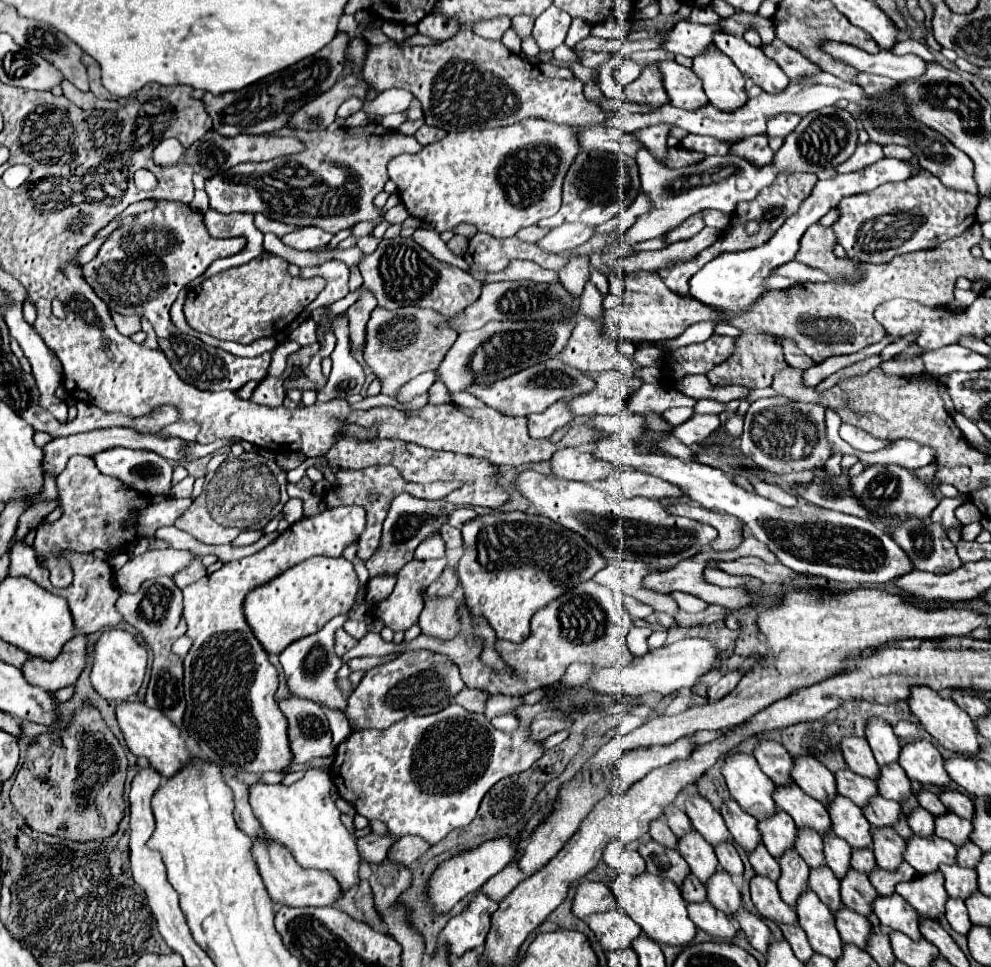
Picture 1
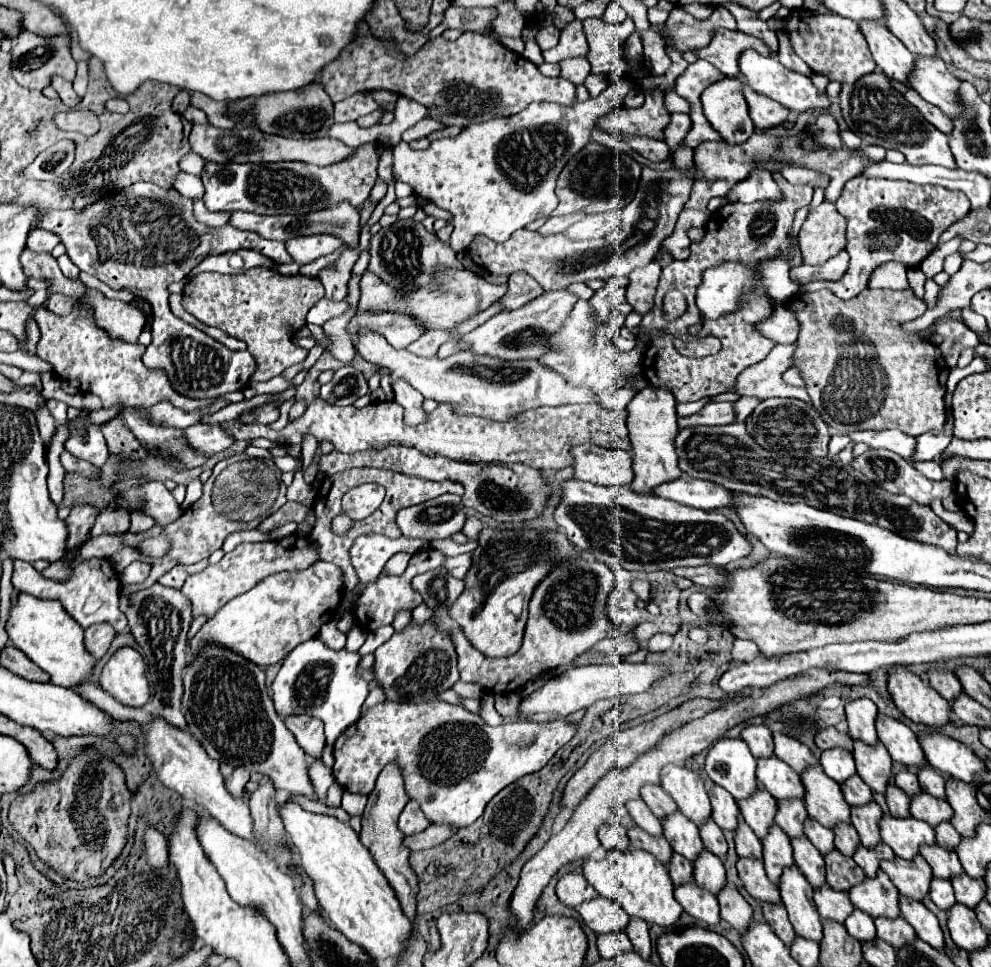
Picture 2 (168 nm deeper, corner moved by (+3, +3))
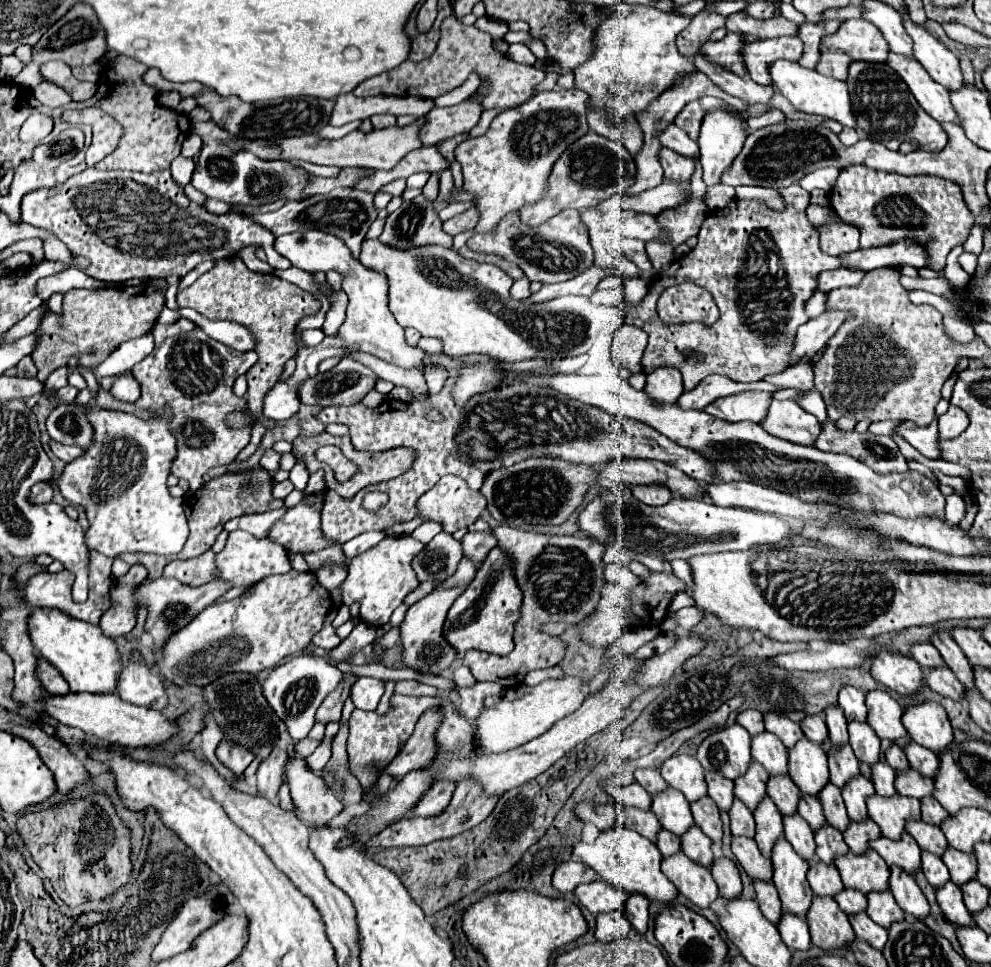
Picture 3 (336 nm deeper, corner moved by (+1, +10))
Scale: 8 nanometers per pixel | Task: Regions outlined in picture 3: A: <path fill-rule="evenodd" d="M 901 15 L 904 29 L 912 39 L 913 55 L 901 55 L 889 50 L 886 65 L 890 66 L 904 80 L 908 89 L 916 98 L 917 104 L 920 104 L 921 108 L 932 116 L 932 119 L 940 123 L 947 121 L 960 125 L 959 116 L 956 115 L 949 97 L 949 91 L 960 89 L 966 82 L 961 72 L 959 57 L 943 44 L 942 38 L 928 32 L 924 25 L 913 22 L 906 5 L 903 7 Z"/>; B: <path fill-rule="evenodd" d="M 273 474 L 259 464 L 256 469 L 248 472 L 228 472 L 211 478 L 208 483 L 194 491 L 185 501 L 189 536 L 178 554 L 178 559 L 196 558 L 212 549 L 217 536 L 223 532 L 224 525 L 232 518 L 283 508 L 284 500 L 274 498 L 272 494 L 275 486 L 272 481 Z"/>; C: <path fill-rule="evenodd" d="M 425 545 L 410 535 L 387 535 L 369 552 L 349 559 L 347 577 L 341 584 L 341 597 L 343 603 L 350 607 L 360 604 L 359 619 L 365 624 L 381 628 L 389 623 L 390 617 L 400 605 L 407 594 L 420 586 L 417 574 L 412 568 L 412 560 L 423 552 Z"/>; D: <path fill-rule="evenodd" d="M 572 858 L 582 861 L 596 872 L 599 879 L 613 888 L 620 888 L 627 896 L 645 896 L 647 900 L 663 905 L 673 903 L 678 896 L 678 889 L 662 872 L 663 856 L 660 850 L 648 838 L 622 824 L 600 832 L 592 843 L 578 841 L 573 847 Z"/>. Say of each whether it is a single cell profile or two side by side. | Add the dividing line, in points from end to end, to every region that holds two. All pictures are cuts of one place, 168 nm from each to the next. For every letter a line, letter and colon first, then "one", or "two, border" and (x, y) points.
A: two, border (913, 54), (913, 57), (927, 73), (949, 90)
B: one
C: one
D: one

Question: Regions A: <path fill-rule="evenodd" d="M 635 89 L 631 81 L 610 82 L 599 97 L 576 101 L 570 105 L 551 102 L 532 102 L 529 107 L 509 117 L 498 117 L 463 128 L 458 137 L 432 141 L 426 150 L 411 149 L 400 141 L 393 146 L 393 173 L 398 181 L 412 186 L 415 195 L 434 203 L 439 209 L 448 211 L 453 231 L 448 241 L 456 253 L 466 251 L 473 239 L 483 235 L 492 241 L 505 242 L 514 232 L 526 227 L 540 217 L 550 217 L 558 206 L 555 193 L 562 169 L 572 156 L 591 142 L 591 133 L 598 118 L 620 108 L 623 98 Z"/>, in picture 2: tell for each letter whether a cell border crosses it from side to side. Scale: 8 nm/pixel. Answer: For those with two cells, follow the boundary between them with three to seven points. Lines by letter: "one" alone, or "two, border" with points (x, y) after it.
A: one

